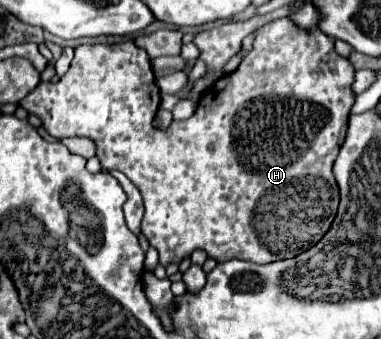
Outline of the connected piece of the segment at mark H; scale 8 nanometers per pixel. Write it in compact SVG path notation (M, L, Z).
M281 18L273 20L255 32L253 40L253 50L243 58L239 68L225 78L217 78L207 90L203 90L197 110L193 112L191 118L187 120L173 120L173 124L167 130L155 130L151 126L157 110L159 110L159 88L155 84L151 60L145 50L135 46L133 40L125 40L119 44L81 44L75 48L75 58L71 62L71 68L59 78L59 82L41 82L33 92L29 92L21 106L29 114L37 114L43 120L45 130L51 136L57 138L67 138L67 136L87 136L97 144L97 158L101 160L101 166L105 170L119 170L123 172L141 192L143 204L145 204L145 216L141 222L141 232L147 236L149 244L157 248L159 252L159 264L167 268L169 264L179 264L183 258L191 256L195 250L205 250L209 258L217 262L227 262L233 258L239 260L249 260L255 264L267 264L267 262L277 262L285 258L295 258L297 254L309 250L315 246L329 230L337 206L339 206L339 186L337 180L333 180L333 162L339 154L341 144L345 142L347 134L347 120L349 112L355 102L355 94L351 90L353 84L353 66L347 58L337 56L335 52L335 40L323 34L317 28L311 30L301 30L291 18Z

